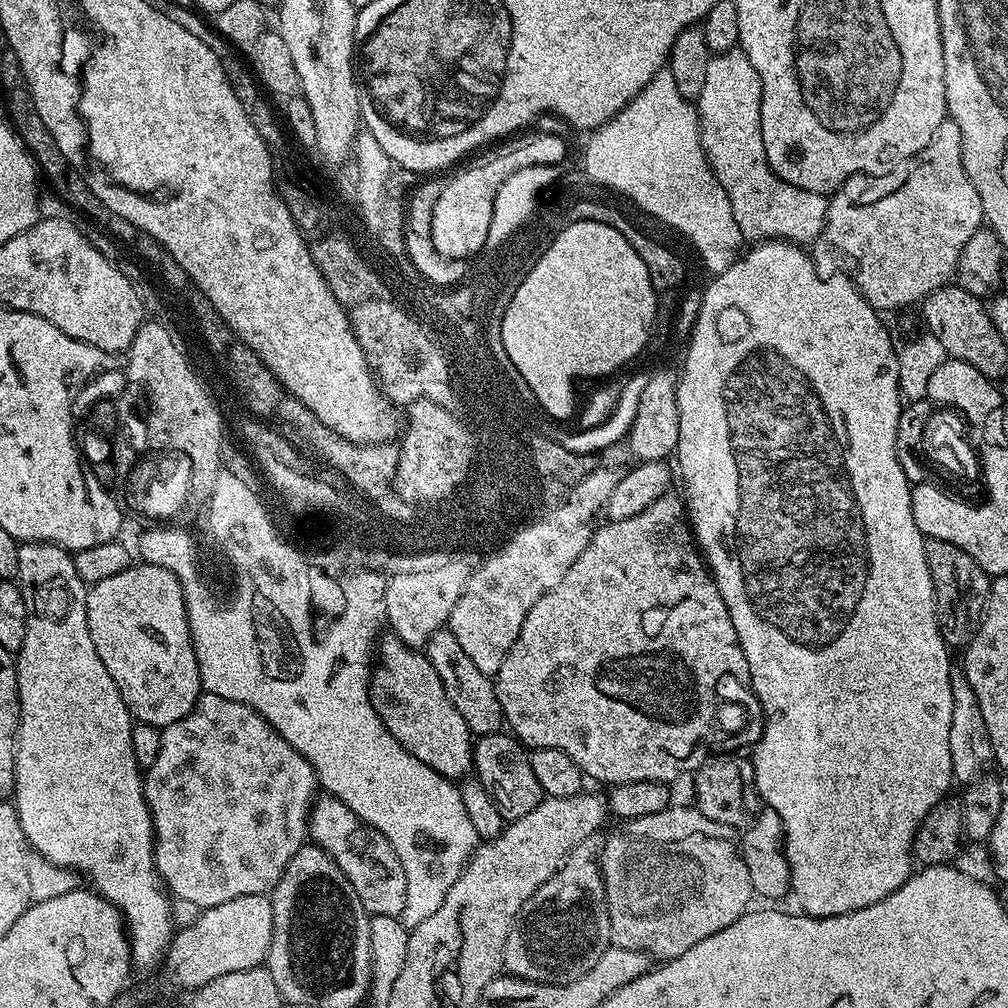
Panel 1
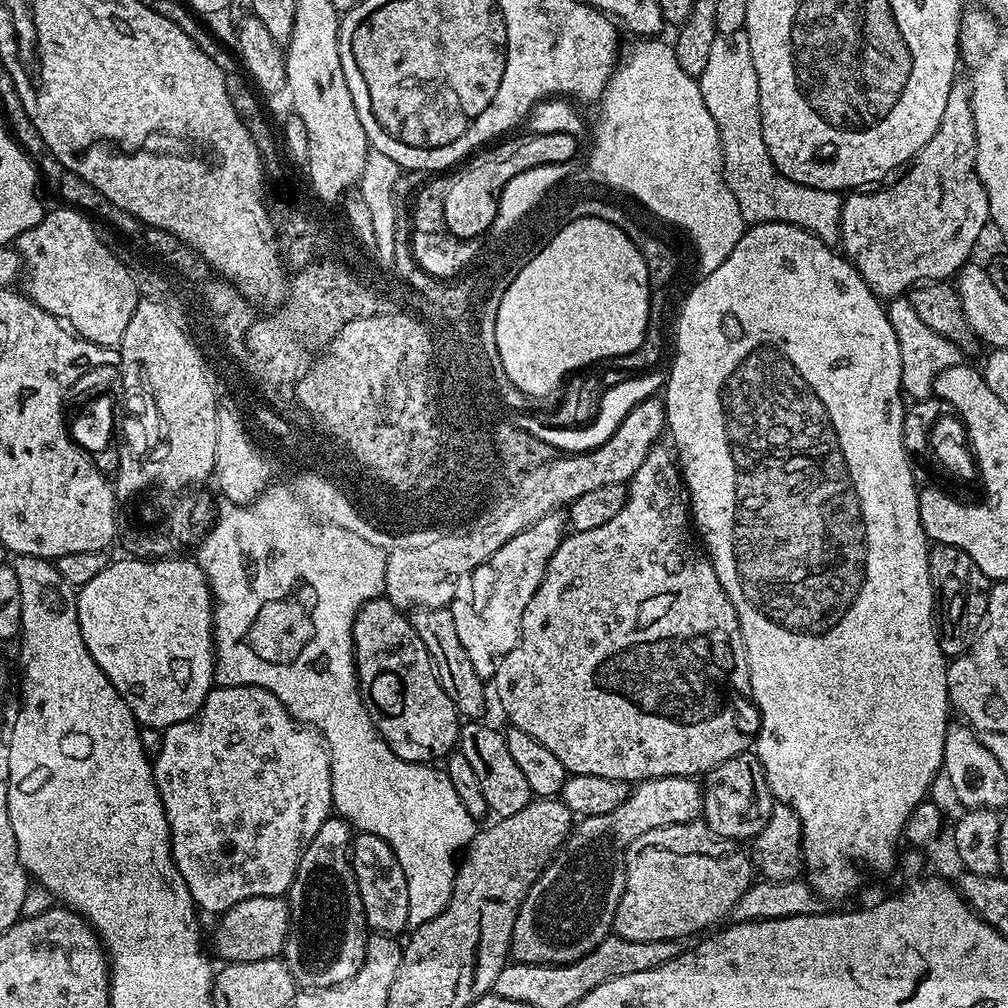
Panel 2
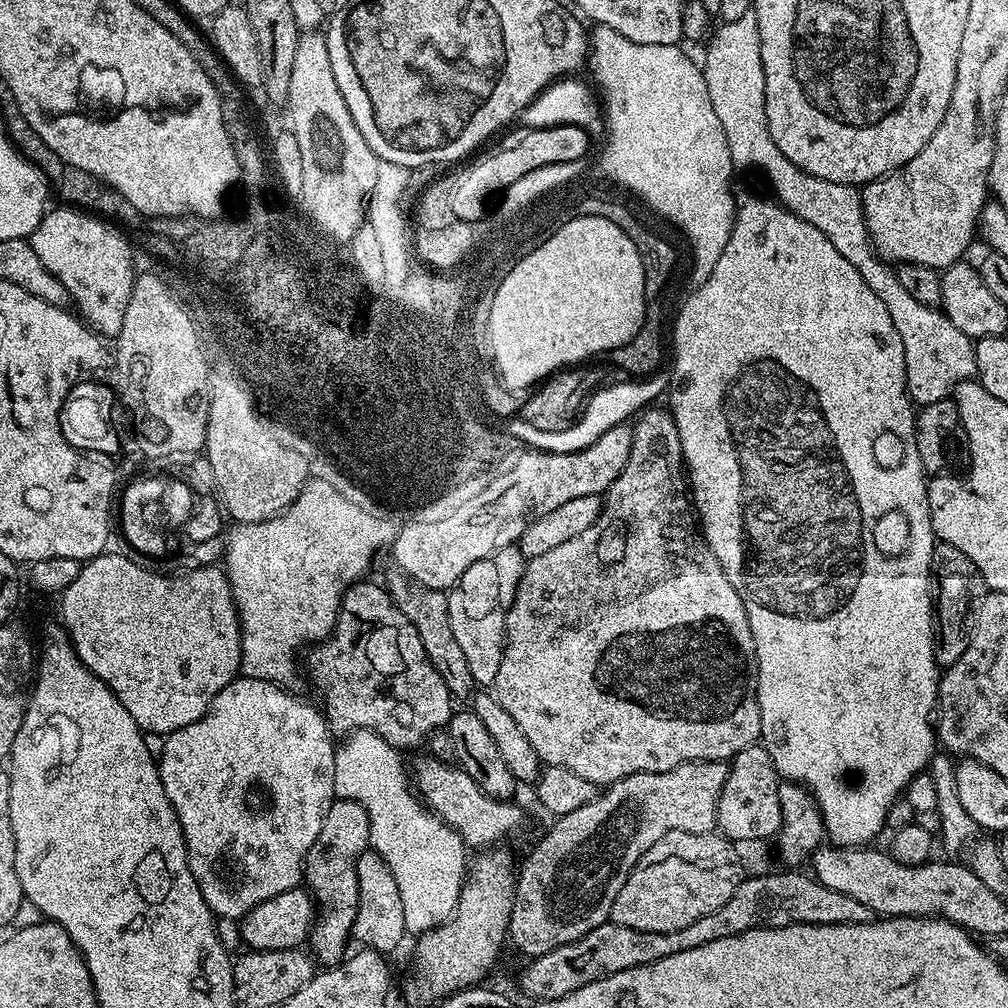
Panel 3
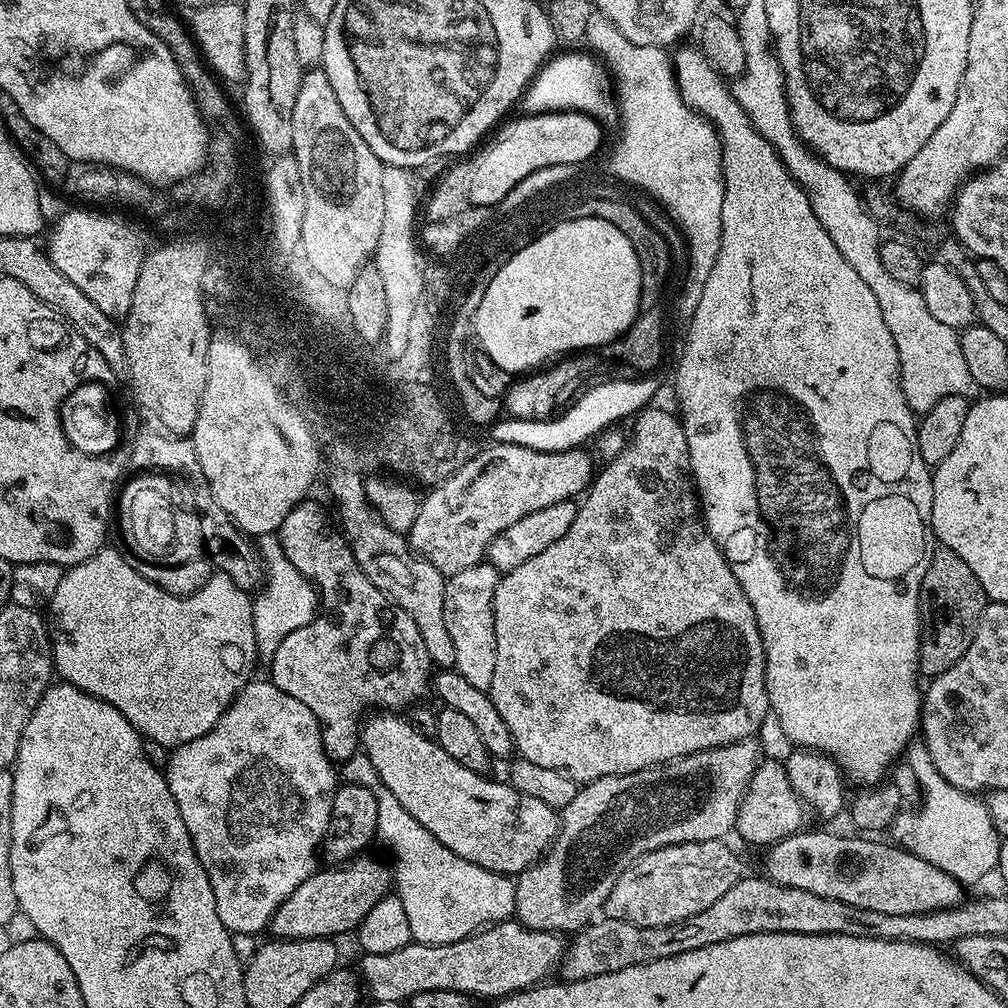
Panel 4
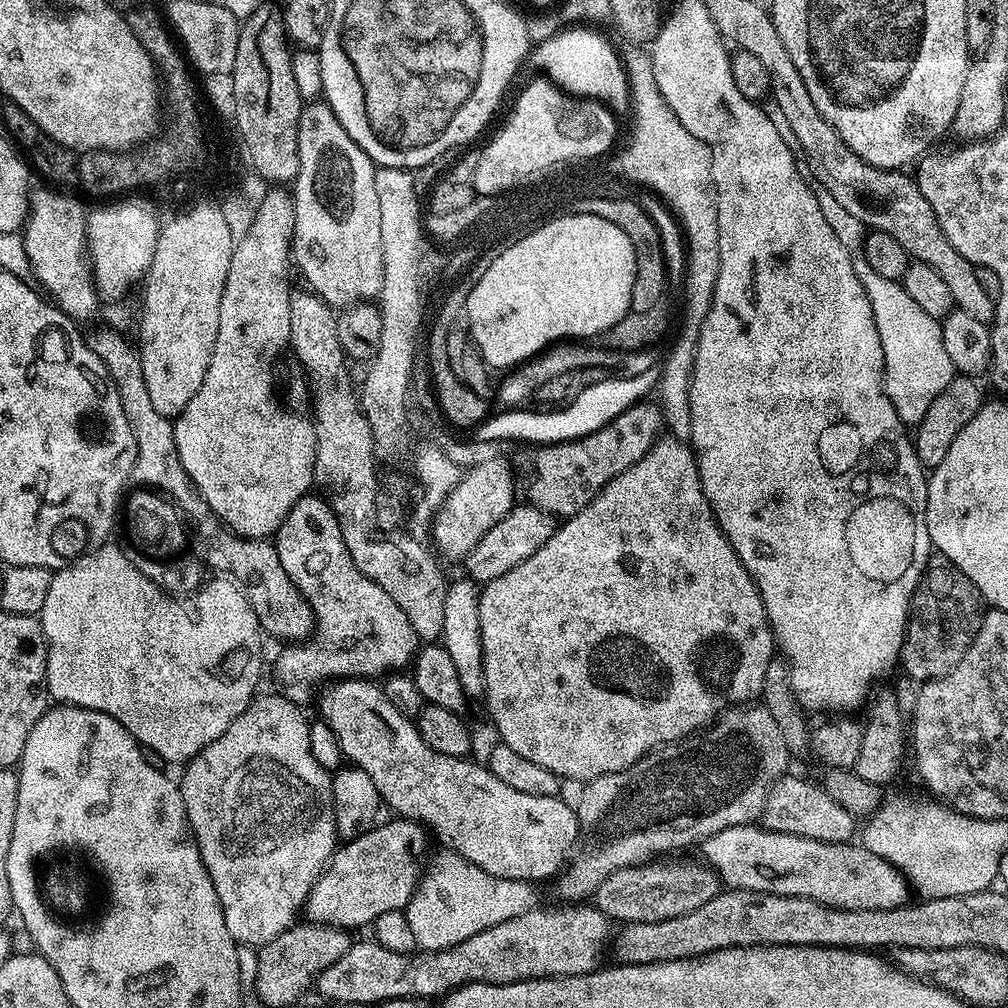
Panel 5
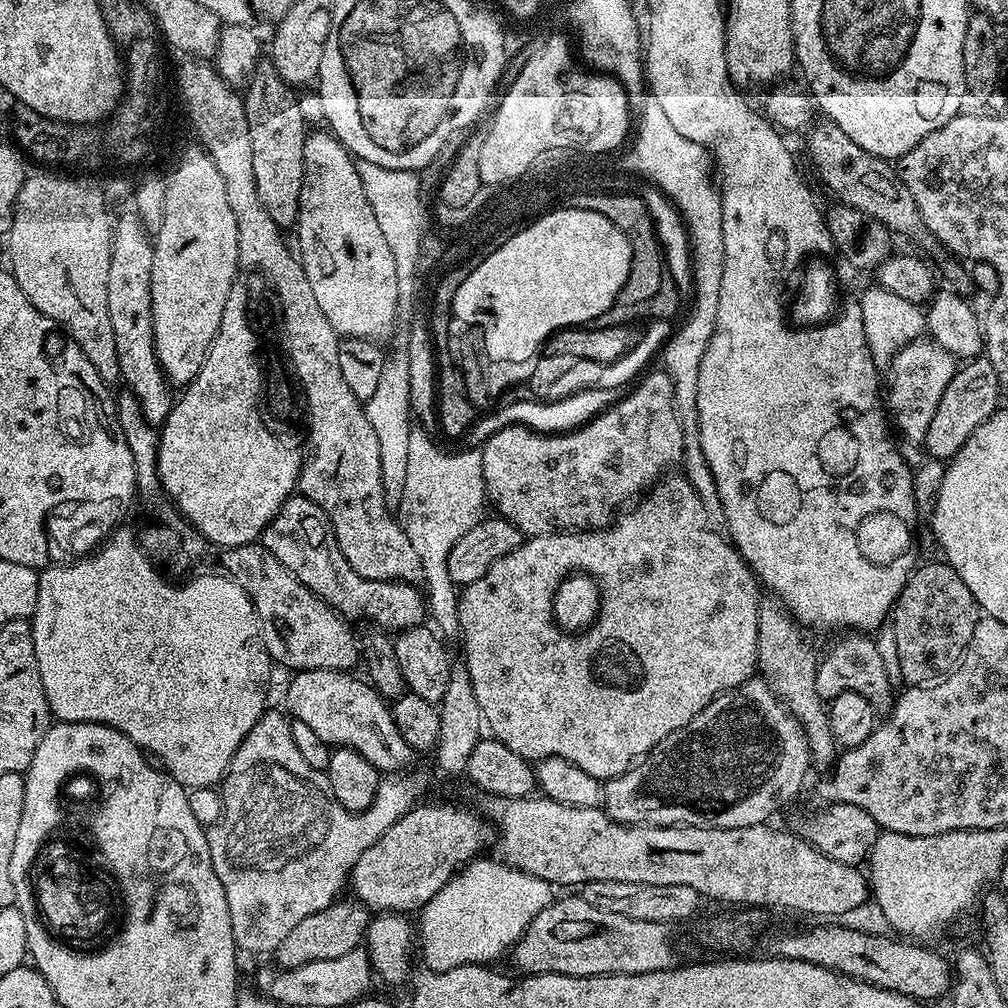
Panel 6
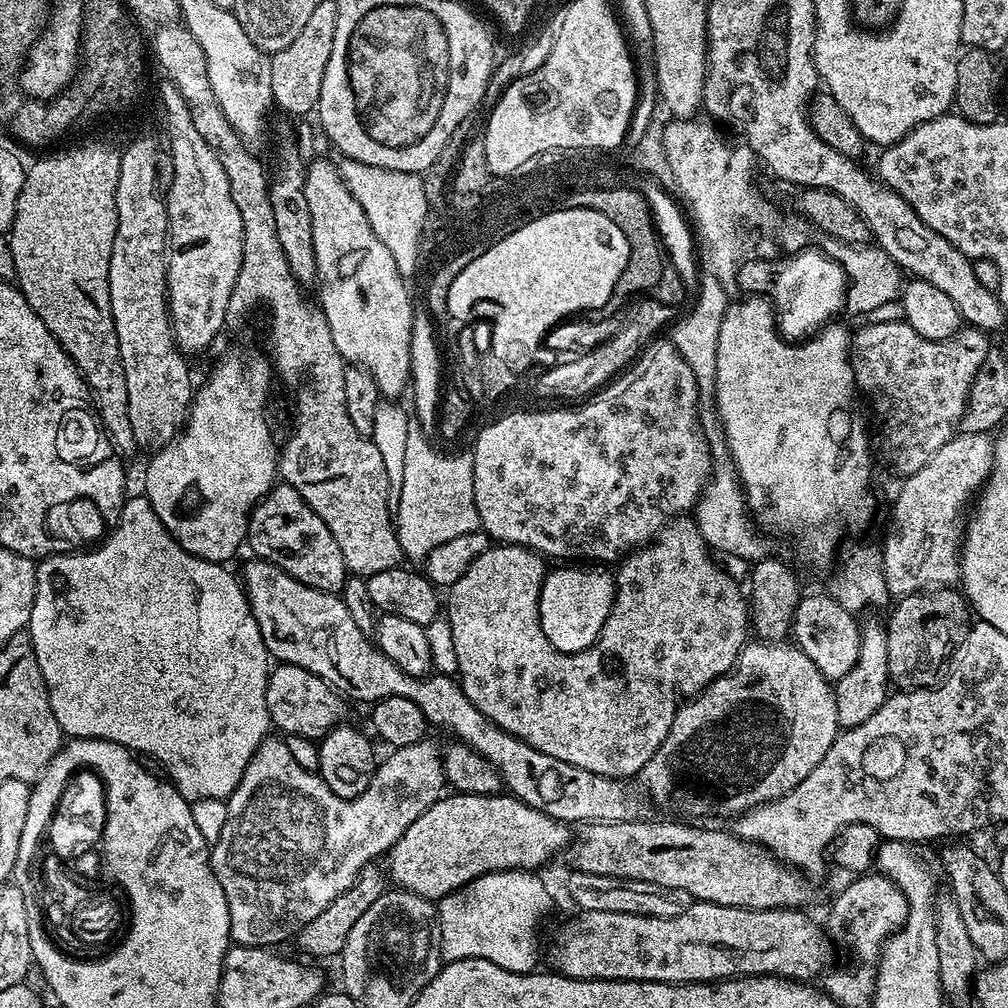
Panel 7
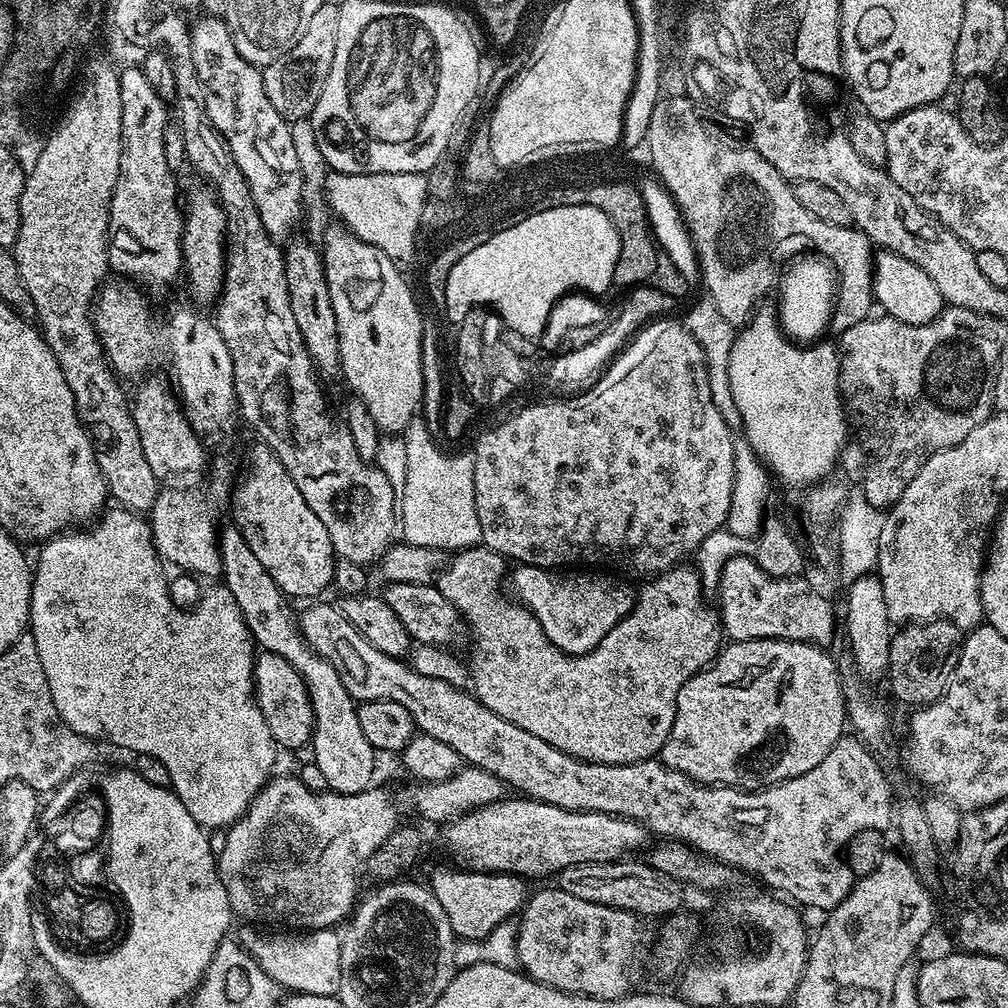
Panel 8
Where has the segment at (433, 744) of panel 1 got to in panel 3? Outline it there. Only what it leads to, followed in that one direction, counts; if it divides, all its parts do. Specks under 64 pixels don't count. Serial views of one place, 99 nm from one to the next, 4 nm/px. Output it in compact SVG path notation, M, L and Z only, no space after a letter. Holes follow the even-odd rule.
M357 582L340 597L340 612L331 636L309 651L313 652L308 656L308 672L312 675L313 686L320 691L319 703L333 733L347 734L369 728L397 750L416 748L419 744L421 747L427 737L447 725L454 711L454 697L426 658L418 630L414 630L410 618L398 610L387 587L368 583Z

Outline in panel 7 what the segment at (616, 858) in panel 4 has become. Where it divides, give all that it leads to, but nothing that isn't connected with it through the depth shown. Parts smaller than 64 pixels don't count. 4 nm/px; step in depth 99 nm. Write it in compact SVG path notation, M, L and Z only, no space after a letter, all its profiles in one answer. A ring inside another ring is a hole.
M749 642L744 645L743 650L736 658L735 668L727 676L719 676L704 691L697 692L695 696L685 699L681 703L674 722L670 726L670 734L666 734L662 746L658 746L654 758L650 758L650 762L646 762L639 779L644 780L644 788L648 791L649 798L658 807L672 807L674 811L684 815L681 817L728 816L727 818L735 818L742 812L749 812L750 809L757 808L760 804L777 800L779 796L786 794L794 786L798 786L798 782L802 782L802 778L806 778L806 774L810 774L810 770L814 770L814 766L818 766L818 762L822 762L822 758L826 758L826 750L830 750L830 746L836 741L840 731L838 706L833 685L818 670L818 666L814 666L814 662L810 662L810 658L806 658L806 654L801 648L791 646L786 642Z

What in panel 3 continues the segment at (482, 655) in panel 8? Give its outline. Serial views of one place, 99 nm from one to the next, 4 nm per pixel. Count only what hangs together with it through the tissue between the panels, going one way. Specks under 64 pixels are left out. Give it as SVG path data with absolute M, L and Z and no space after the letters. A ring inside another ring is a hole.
M660 406L645 409L633 423L630 458L603 493L603 504L597 520L577 537L562 543L544 554L529 559L518 582L514 602L506 614L504 635L506 643L502 654L502 666L498 666L498 678L494 685L496 701L518 722L522 734L530 738L530 746L536 748L538 758L554 768L574 770L586 782L607 786L630 774L665 772L674 766L693 764L699 760L731 761L732 757L760 740L760 707L756 697L756 647L750 634L750 622L746 618L746 606L738 598L738 590L730 586L730 578L722 570L718 558L704 540L694 515L690 488L686 483L686 469L682 442L677 423L671 411Z

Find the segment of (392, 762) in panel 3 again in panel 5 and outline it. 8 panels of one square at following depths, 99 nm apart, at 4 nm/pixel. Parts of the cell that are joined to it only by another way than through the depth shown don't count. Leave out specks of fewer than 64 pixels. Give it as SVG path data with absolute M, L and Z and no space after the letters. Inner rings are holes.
M440 850L432 860L432 865L423 869L420 882L416 886L416 893L410 898L406 915L410 922L410 931L416 939L417 949L426 952L442 952L447 948L458 946L468 938L489 928L498 926L498 922L506 922L506 918L514 918L523 912L529 912L534 907L532 900L533 885L527 880L507 880L494 878L494 874L486 874L474 862L462 858L451 850Z

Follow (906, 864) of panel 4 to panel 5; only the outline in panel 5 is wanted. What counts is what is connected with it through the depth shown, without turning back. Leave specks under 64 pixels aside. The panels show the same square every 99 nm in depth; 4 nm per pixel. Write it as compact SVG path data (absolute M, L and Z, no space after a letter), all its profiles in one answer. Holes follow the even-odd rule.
M753 822L730 826L714 834L703 841L703 848L703 863L720 877L721 885L728 888L801 896L831 908L846 910L899 908L910 900L901 873L856 842L818 842L805 836L771 832Z

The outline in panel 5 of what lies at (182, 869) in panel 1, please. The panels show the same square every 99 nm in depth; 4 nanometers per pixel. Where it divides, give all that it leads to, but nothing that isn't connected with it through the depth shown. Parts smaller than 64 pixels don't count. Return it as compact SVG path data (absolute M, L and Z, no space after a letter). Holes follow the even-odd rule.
M282 694L275 695L257 695L250 702L250 706L246 706L246 710L242 710L242 714L238 714L234 722L230 722L222 738L203 748L193 760L188 761L182 770L184 777L179 777L178 780L182 802L186 806L188 825L192 828L196 845L202 854L202 862L210 874L210 882L214 882L214 890L218 890L218 902L222 906L222 918L226 918L226 930L230 930L230 934L240 946L269 944L274 938L278 938L278 934L282 934L297 923L314 882L331 861L332 853L338 847L336 818L332 807L332 778L329 772L322 766L318 766L318 762L314 762L314 758L306 751L306 737L310 731L309 721L304 721L304 716L300 713L303 711L291 700L286 699Z

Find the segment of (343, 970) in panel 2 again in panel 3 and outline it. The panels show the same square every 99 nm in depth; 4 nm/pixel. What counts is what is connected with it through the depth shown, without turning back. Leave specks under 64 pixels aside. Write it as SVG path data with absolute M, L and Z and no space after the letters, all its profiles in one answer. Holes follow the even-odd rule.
M337 798L333 800L330 810L326 810L326 818L322 818L322 830L318 830L318 838L314 846L310 846L308 857L304 859L302 880L313 901L318 905L306 944L311 955L319 963L321 960L322 963L328 964L327 966L341 963L349 951L348 940L350 944L360 901L356 877L358 858L362 853L369 851L369 838L370 818L363 806L357 800Z

